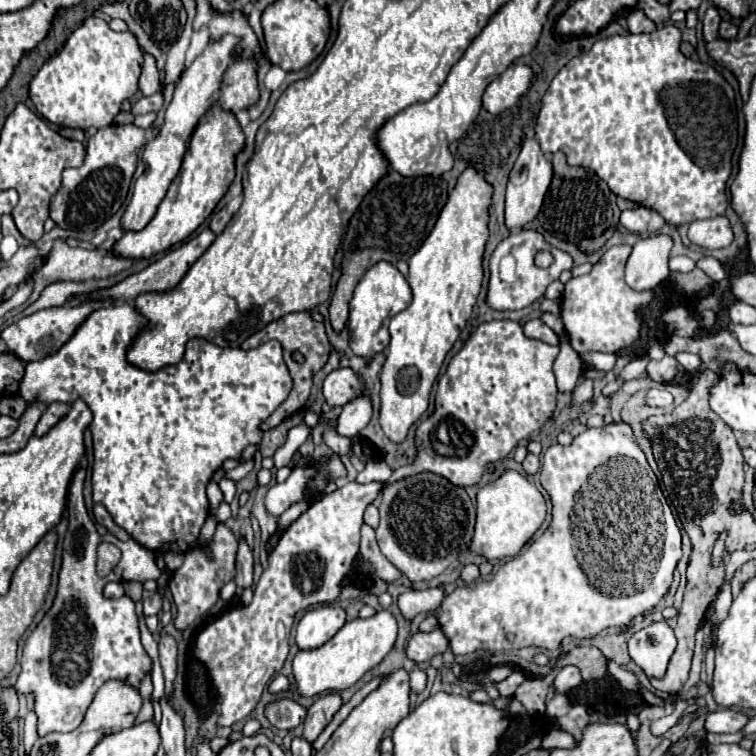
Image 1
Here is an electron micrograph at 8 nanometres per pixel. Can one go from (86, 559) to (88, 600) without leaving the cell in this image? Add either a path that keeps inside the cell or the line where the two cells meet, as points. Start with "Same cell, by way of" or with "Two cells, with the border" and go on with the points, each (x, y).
Same cell, by way of (89, 580)

